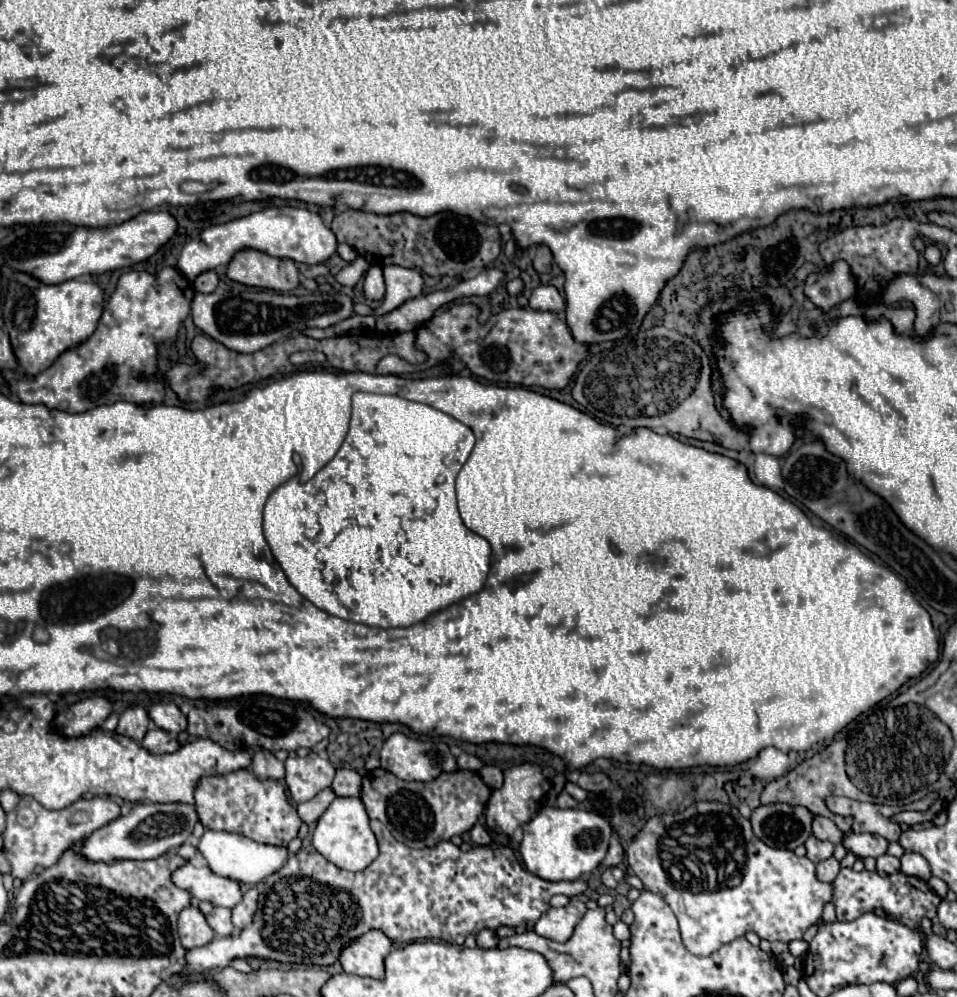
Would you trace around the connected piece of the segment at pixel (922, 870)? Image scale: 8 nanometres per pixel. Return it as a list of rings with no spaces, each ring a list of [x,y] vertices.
[[[902,855],[902,873],[904,875],[912,875],[912,877],[920,877],[922,881],[928,881],[932,877],[928,863],[924,861],[924,857],[920,855]]]

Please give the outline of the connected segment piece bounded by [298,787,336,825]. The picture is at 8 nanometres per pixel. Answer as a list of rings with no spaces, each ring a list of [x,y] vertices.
[[[328,787],[328,789],[322,789],[312,801],[306,801],[306,803],[300,803],[298,805],[298,815],[302,817],[302,821],[304,823],[314,823],[326,809],[328,809],[328,805],[334,801],[334,791],[332,791],[332,787]]]

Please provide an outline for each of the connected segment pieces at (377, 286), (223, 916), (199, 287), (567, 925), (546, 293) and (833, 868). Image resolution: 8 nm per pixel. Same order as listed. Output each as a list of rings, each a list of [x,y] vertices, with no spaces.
[[[370,265],[364,277],[364,295],[370,301],[382,301],[386,293],[386,285],[384,285],[384,275],[382,275],[382,267],[378,265]]]
[[[214,907],[212,913],[206,915],[206,921],[208,925],[216,931],[218,937],[226,937],[234,931],[234,925],[232,925],[232,919],[230,919],[232,911],[226,909],[226,907]]]
[[[206,271],[206,273],[198,275],[194,281],[194,287],[200,293],[212,293],[216,289],[216,285],[218,285],[218,275],[214,271]]]
[[[566,905],[566,907],[550,907],[538,921],[536,921],[536,925],[534,925],[534,931],[538,933],[538,935],[542,935],[542,937],[548,937],[548,939],[552,939],[552,941],[560,941],[560,943],[564,943],[570,935],[572,935],[572,931],[574,931],[574,927],[576,927],[576,923],[580,921],[580,911],[576,909],[576,905]]]
[[[540,285],[530,295],[530,307],[538,309],[538,311],[556,311],[556,309],[564,307],[564,301],[556,287]]]
[[[830,857],[826,861],[820,861],[816,865],[816,877],[824,883],[832,883],[838,877],[838,873],[840,873],[840,863],[834,857]]]

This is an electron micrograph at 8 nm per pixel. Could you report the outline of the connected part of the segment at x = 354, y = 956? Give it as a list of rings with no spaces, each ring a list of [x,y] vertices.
[[[372,931],[360,937],[360,941],[352,941],[344,953],[340,953],[340,963],[344,973],[384,979],[384,959],[394,949],[394,943],[382,933]]]

